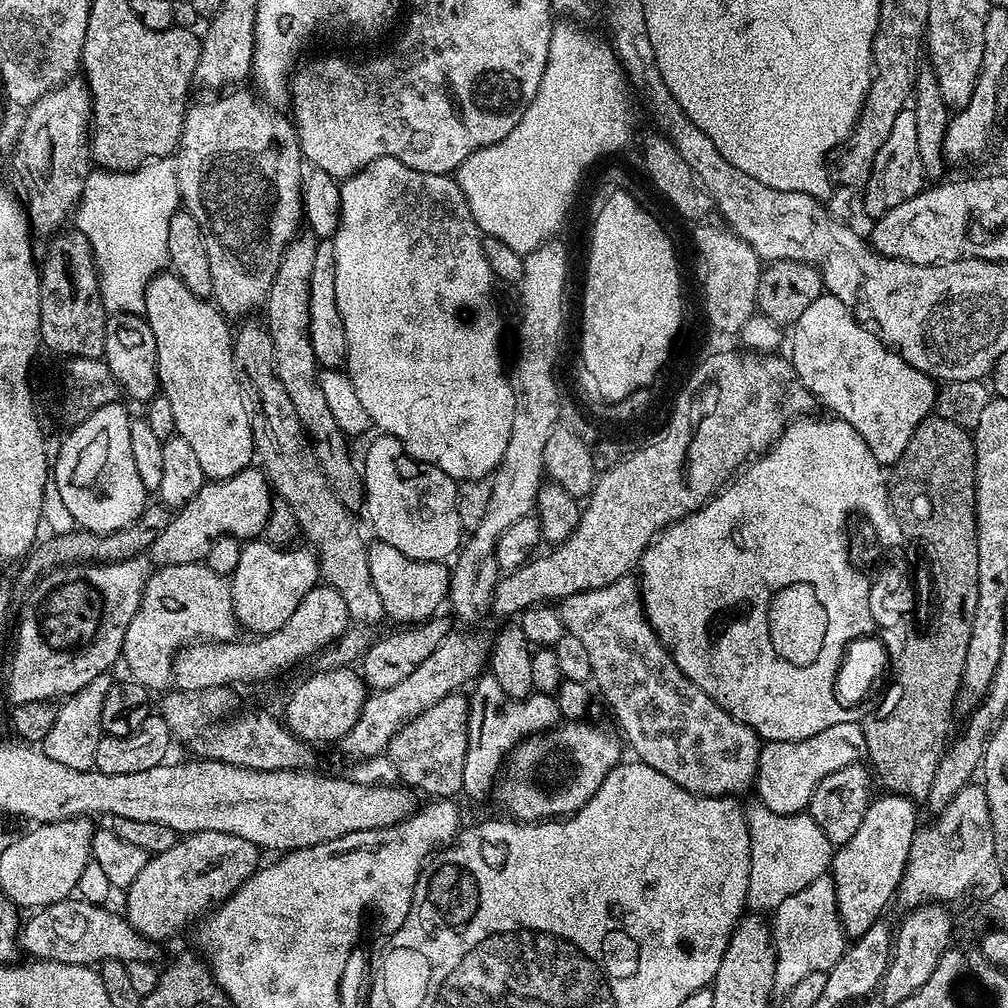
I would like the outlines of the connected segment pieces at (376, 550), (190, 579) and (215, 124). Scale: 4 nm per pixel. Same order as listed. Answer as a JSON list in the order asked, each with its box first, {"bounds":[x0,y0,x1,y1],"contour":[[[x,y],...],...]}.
[{"bounds":[368,538,450,626],"contour":[[[376,538],[368,544],[370,574],[374,578],[374,590],[382,598],[385,617],[397,620],[397,625],[408,626],[435,617],[436,612],[448,599],[448,577],[450,568],[438,560],[411,560],[402,550],[394,550],[390,542]]]},{"bounds":[122,562,238,690],"contour":[[[201,562],[199,564],[166,564],[157,567],[152,575],[148,578],[148,585],[144,587],[144,598],[140,602],[140,609],[136,611],[136,616],[126,630],[126,638],[124,639],[124,650],[122,653],[123,659],[128,659],[127,675],[136,683],[141,684],[143,688],[155,690],[155,688],[167,689],[173,683],[172,665],[173,660],[185,645],[190,645],[193,642],[203,641],[235,641],[238,634],[238,625],[236,623],[236,615],[232,609],[232,589],[229,581],[225,577],[214,574],[214,570],[210,570],[207,563]]]},{"bounds":[175,90,302,317],"contour":[[[228,90],[217,100],[208,100],[205,104],[193,103],[188,111],[184,113],[184,129],[180,135],[180,147],[175,157],[176,177],[180,187],[180,198],[183,207],[194,218],[198,218],[198,226],[202,226],[202,234],[206,242],[206,255],[210,258],[210,274],[214,278],[214,290],[211,299],[217,308],[224,313],[225,317],[244,316],[252,312],[256,307],[263,305],[268,298],[268,291],[278,274],[278,266],[282,260],[282,254],[288,248],[288,243],[296,239],[302,228],[302,173],[300,174],[300,139],[296,133],[296,125],[292,123],[287,115],[280,113],[279,107],[273,106],[269,101],[261,98],[255,91],[238,92],[242,90]]]}]

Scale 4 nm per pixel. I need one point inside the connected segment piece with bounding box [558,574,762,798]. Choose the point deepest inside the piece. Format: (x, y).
(674, 727)

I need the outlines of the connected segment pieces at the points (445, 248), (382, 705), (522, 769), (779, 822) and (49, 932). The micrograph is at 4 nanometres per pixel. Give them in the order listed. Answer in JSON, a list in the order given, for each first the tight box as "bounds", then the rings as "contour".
[{"bounds":[330,158,516,482],"contour":[[[378,158],[370,162],[365,168],[355,172],[349,180],[343,181],[340,187],[340,222],[336,228],[335,235],[331,237],[330,243],[334,250],[334,290],[336,291],[336,305],[342,314],[342,322],[346,330],[346,346],[348,347],[348,358],[346,361],[346,371],[350,382],[354,386],[354,394],[358,394],[358,402],[366,409],[366,414],[371,418],[373,425],[381,433],[398,438],[404,445],[404,451],[409,456],[419,460],[421,464],[432,464],[438,470],[442,470],[448,477],[457,482],[462,480],[482,480],[491,477],[495,473],[497,466],[502,462],[502,454],[506,454],[506,442],[510,442],[510,430],[514,430],[514,410],[516,409],[516,399],[509,373],[506,371],[506,360],[500,353],[500,339],[504,336],[504,324],[500,321],[500,312],[496,309],[496,300],[492,297],[492,284],[494,277],[490,270],[490,262],[486,262],[486,254],[482,250],[482,233],[474,218],[470,214],[470,206],[462,194],[462,190],[457,186],[455,179],[451,175],[439,176],[438,174],[426,174],[398,162],[398,158]]]},{"bounds":[342,630,490,761],"contour":[[[476,630],[449,631],[438,646],[434,646],[434,654],[407,676],[398,686],[390,686],[390,690],[373,691],[362,706],[362,714],[358,722],[346,734],[342,741],[344,752],[348,756],[357,756],[357,761],[364,761],[369,756],[381,755],[387,749],[391,739],[399,733],[401,727],[416,716],[422,714],[430,706],[434,706],[449,693],[463,689],[463,684],[475,681],[489,667],[490,640],[489,637],[479,636]]]},{"bounds":[498,723,621,824],"contour":[[[561,723],[547,732],[527,736],[508,753],[498,777],[498,792],[500,788],[500,804],[511,819],[534,824],[571,816],[602,786],[606,774],[621,763],[621,741],[588,723]]]},{"bounds":[746,803,834,914],"contour":[[[757,803],[755,807],[749,807],[746,812],[750,834],[750,882],[746,904],[753,913],[768,914],[786,902],[790,894],[806,890],[814,878],[825,875],[831,869],[834,846],[826,834],[822,834],[812,816],[783,816],[762,803]]]},{"bounds":[20,898,161,966],"contour":[[[69,898],[54,902],[50,906],[33,911],[32,916],[23,921],[20,930],[20,946],[29,952],[32,960],[49,960],[63,964],[86,964],[99,966],[105,960],[125,962],[146,962],[156,964],[159,961],[161,945],[148,940],[136,932],[134,926],[123,915],[111,912],[100,904],[91,904],[88,900]]]}]

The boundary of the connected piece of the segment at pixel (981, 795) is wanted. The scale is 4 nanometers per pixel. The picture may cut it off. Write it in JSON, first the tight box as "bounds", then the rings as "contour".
{"bounds":[895,782,994,910],"contour":[[[969,782],[957,796],[938,813],[932,828],[917,831],[914,842],[910,846],[908,865],[896,891],[895,899],[900,900],[904,910],[919,908],[925,902],[947,902],[956,900],[963,892],[972,888],[972,883],[984,872],[987,864],[994,860],[994,826],[990,820],[990,806],[986,802],[986,794],[979,783]]]}

